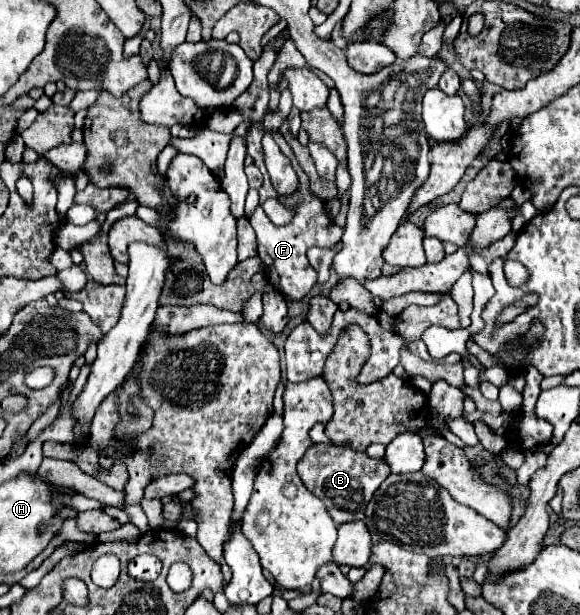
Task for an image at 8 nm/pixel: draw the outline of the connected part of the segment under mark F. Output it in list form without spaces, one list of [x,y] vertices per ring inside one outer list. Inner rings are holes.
[[[253,124],[251,126],[251,132],[247,134],[247,140],[245,140],[245,148],[247,148],[247,154],[253,158],[254,164],[263,173],[263,184],[259,188],[259,206],[255,208],[255,212],[249,216],[249,222],[257,234],[257,240],[259,240],[259,258],[269,274],[269,282],[271,286],[281,292],[287,300],[301,300],[303,296],[307,296],[311,292],[311,288],[315,286],[315,280],[317,280],[317,274],[315,270],[311,268],[305,252],[313,246],[319,246],[319,248],[331,248],[335,246],[339,240],[341,240],[341,234],[343,230],[327,216],[327,208],[325,208],[325,202],[319,200],[311,188],[309,188],[309,176],[301,170],[291,146],[285,142],[285,138],[273,130],[271,136],[275,138],[275,142],[279,144],[281,152],[285,152],[285,156],[289,156],[289,160],[293,162],[293,168],[295,172],[301,176],[301,192],[297,192],[297,196],[293,196],[293,202],[289,200],[287,206],[297,206],[295,208],[295,214],[293,214],[293,220],[285,226],[273,226],[271,220],[265,216],[263,212],[263,202],[269,198],[269,196],[277,196],[277,192],[273,192],[273,184],[269,184],[269,174],[266,170],[263,158],[262,145],[260,142],[260,135],[264,134],[265,126],[263,124]]]

